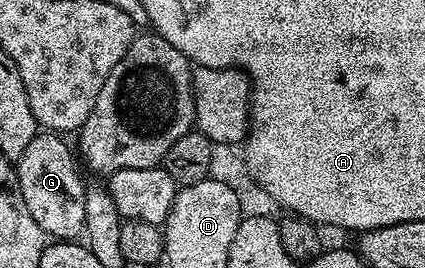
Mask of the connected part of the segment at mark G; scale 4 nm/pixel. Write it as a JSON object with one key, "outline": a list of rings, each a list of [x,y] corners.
{"outline":[[[48,131],[35,134],[17,158],[16,180],[29,214],[42,231],[51,238],[72,241],[79,238],[85,230],[86,185],[82,183],[72,153],[63,141],[65,140],[61,136]]]}

